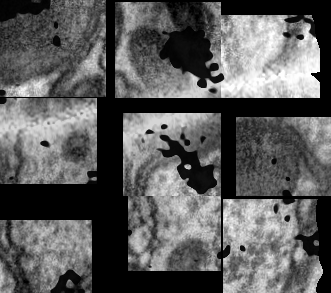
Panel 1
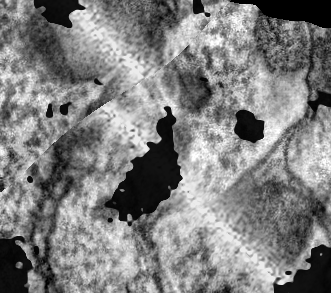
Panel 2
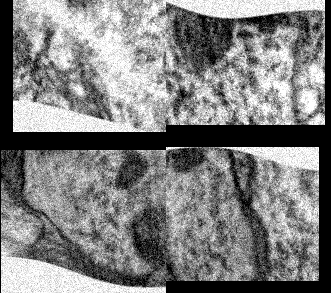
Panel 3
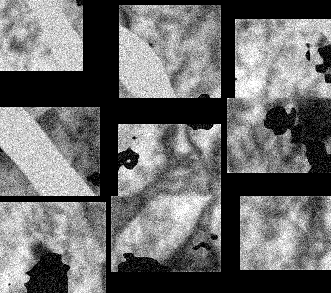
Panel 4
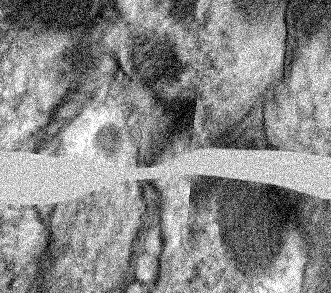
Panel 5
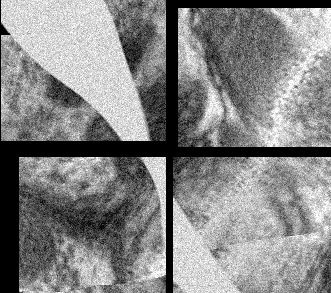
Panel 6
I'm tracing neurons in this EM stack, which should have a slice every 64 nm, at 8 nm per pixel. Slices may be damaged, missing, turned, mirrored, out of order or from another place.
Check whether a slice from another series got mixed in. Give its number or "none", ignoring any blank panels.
none

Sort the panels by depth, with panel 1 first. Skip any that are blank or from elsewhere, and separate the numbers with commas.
1, 6, 2, 5, 3, 4

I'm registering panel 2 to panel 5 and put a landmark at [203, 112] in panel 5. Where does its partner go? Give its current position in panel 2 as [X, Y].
[225, 173]

